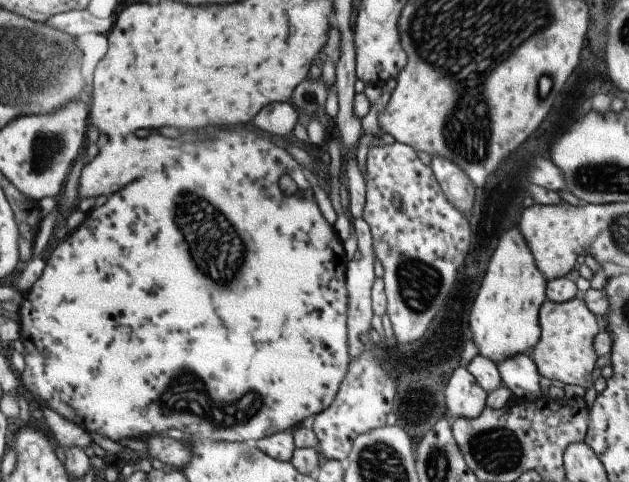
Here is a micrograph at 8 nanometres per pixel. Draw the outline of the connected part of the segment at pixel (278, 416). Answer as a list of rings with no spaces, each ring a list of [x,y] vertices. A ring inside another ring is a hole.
[[[217,131],[213,137],[213,145],[211,139],[189,143],[181,161],[167,165],[163,171],[153,173],[151,177],[137,179],[125,185],[107,198],[101,207],[91,209],[81,225],[49,253],[43,273],[22,295],[19,303],[18,333],[19,341],[23,343],[25,359],[25,369],[19,375],[19,383],[23,389],[29,391],[29,397],[45,399],[45,405],[63,419],[84,430],[99,433],[111,441],[121,441],[125,437],[151,437],[169,429],[179,429],[182,434],[195,435],[197,440],[247,442],[247,439],[258,440],[279,431],[293,429],[302,423],[309,423],[314,416],[327,409],[337,393],[349,361],[345,287],[347,260],[343,253],[343,242],[321,215],[311,185],[302,169],[279,145],[261,139],[251,131]],[[281,175],[289,175],[297,183],[299,195],[281,195],[277,187],[277,179]]]

